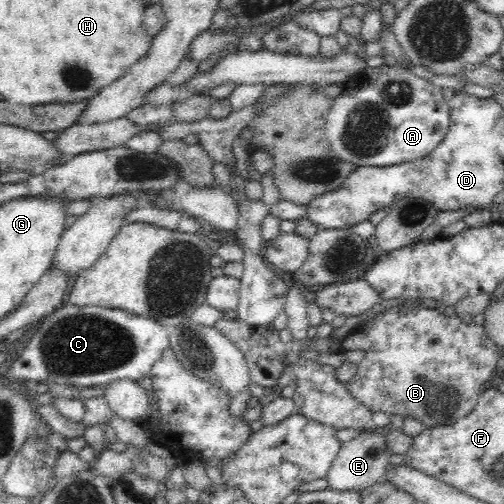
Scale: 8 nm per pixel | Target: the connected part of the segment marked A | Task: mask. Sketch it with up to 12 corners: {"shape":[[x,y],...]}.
{"shape":[[400,64],[341,86],[325,136],[357,167],[424,158],[442,89]]}

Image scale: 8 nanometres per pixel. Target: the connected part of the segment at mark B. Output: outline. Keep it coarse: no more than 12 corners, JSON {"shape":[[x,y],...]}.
{"shape":[[431,303],[346,335],[346,389],[432,428],[474,410],[497,344]]}

